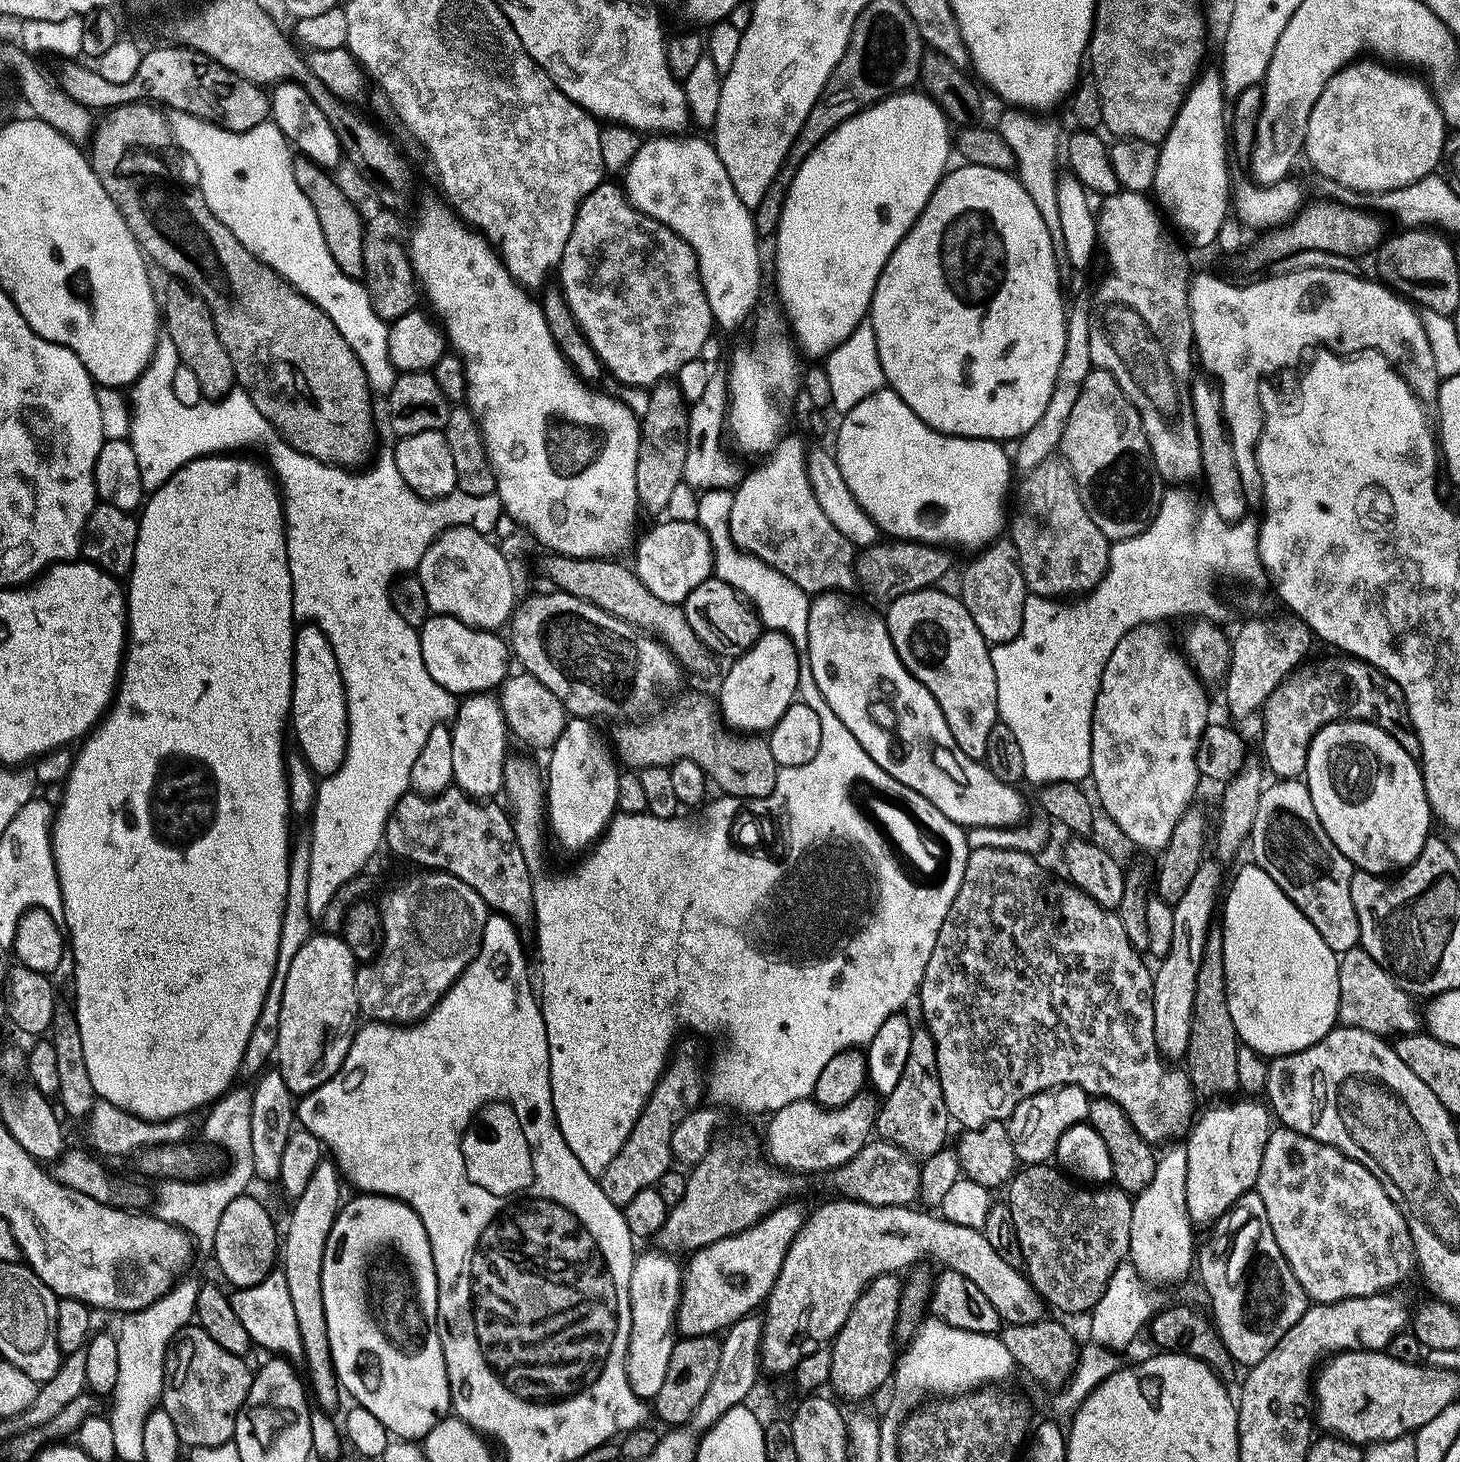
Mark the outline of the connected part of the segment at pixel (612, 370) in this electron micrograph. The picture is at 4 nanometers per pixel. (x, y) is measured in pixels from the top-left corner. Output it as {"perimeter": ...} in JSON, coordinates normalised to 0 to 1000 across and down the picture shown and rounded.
{"perimeter":[[[414,124],[410,127],[410,130],[407,130],[407,133],[404,133],[400,136],[399,141],[396,144],[396,149],[393,152],[393,157],[390,160],[390,166],[388,168],[386,175],[384,177],[382,181],[383,186],[384,194],[383,194],[383,196],[386,200],[386,205],[390,209],[396,223],[400,227],[400,230],[403,232],[405,239],[408,240],[409,245],[410,245],[415,252],[416,256],[419,256],[423,262],[426,263],[425,264],[446,267],[452,261],[457,261],[458,259],[462,258],[465,255],[466,252],[470,250],[471,248],[479,246],[483,243],[482,241],[482,237],[484,237],[485,232],[488,230],[489,220],[482,194],[479,189],[479,183],[478,182],[477,172],[468,163],[464,160],[462,160],[462,157],[459,157],[455,153],[452,153],[448,149],[438,145],[431,138],[430,133],[427,128],[422,127],[421,129],[418,124]]]}

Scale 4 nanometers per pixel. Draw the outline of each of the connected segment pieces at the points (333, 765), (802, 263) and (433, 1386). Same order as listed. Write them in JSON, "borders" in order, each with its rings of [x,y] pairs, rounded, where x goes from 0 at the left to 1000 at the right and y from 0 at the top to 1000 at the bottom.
{"borders":[[[[208,428],[203,432],[201,439],[201,469],[200,470],[200,488],[199,498],[203,500],[203,506],[205,508],[205,516],[208,518],[217,531],[228,531],[236,523],[238,515],[238,478],[237,469],[234,466],[234,458],[232,456],[232,450],[229,447],[229,442],[226,436],[220,430]]],[[[630,62],[617,63],[613,66],[609,66],[608,68],[601,71],[599,74],[595,74],[595,76],[589,77],[584,82],[580,82],[573,90],[569,90],[553,106],[552,111],[547,116],[534,147],[534,156],[532,158],[530,166],[532,166],[532,197],[534,199],[535,207],[537,207],[536,213],[541,222],[542,229],[544,231],[547,240],[551,244],[568,244],[573,238],[577,237],[588,226],[589,222],[595,218],[597,205],[607,179],[610,179],[610,176],[618,166],[618,163],[621,163],[623,157],[627,154],[629,149],[634,144],[637,135],[641,131],[641,129],[646,124],[650,117],[649,109],[651,108],[652,104],[653,107],[653,90],[652,93],[651,89],[653,90],[649,80],[636,65]]],[[[247,817],[235,824],[233,832],[229,836],[229,841],[226,844],[226,850],[223,852],[223,863],[221,866],[221,891],[223,896],[223,907],[226,912],[226,923],[227,931],[230,935],[234,949],[244,957],[246,962],[250,963],[262,973],[266,981],[275,986],[290,986],[291,982],[297,978],[303,971],[308,971],[310,962],[310,949],[307,945],[305,929],[303,923],[301,915],[301,902],[300,902],[300,869],[297,863],[297,855],[295,850],[295,844],[292,844],[292,839],[289,839],[289,833],[279,824],[270,821],[268,818],[253,818]]]]}

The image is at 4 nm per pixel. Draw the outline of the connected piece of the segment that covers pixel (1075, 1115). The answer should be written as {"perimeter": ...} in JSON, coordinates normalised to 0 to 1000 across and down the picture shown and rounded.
{"perimeter":[[[723,744],[721,747],[703,751],[703,754],[700,754],[697,759],[695,759],[692,766],[690,767],[697,794],[701,798],[718,796],[723,791],[727,776],[745,767],[747,755],[745,748],[740,744]]]}

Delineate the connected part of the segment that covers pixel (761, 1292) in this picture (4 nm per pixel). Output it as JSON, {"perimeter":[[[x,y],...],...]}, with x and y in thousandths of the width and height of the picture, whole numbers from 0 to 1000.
{"perimeter":[[[540,822],[521,837],[505,845],[480,854],[468,871],[468,886],[465,892],[464,911],[466,915],[488,914],[523,895],[526,891],[542,850],[552,835],[552,829]]]}

